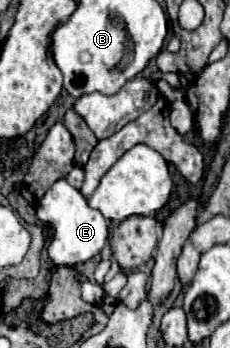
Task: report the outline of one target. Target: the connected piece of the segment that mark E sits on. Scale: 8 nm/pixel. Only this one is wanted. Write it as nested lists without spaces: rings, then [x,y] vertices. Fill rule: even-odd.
[[[64,178],[54,182],[54,186],[46,190],[36,214],[44,224],[50,224],[54,228],[54,236],[48,244],[48,254],[56,266],[84,264],[86,260],[96,256],[108,242],[108,220],[98,210],[90,208],[80,190],[64,182]]]

